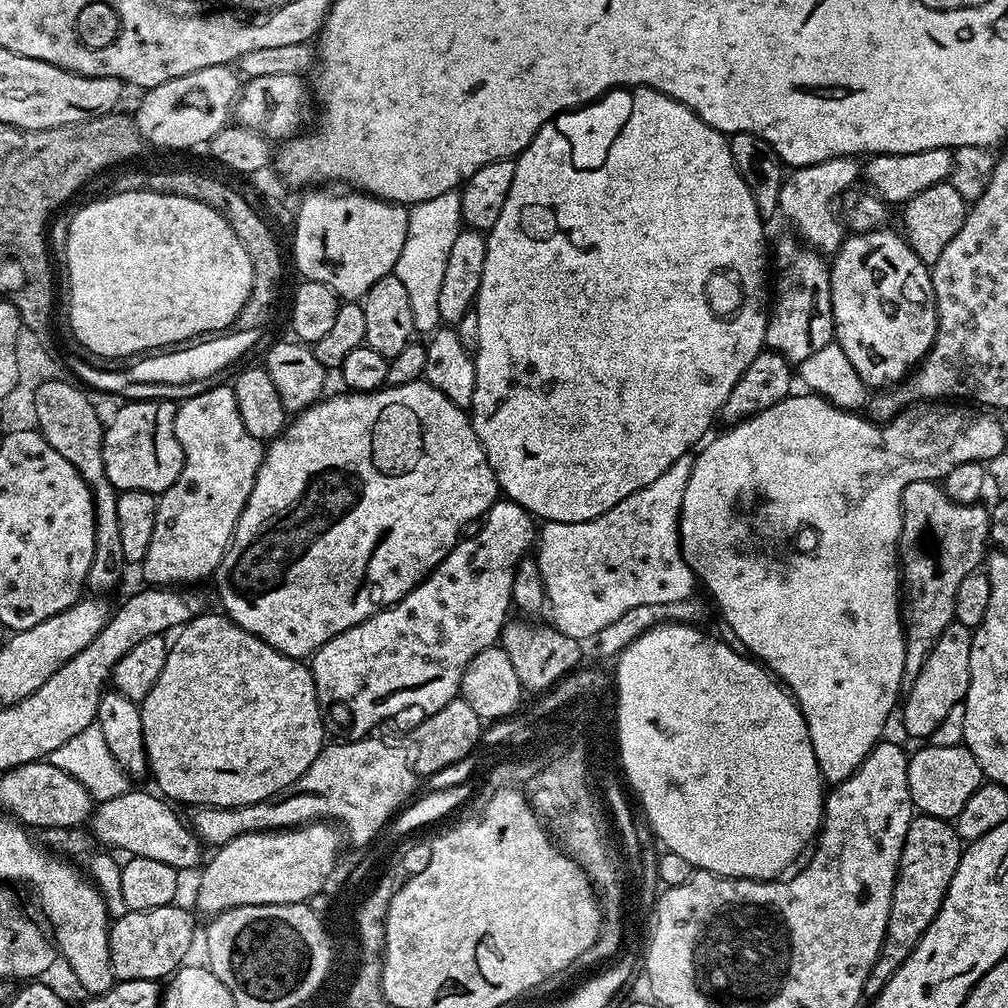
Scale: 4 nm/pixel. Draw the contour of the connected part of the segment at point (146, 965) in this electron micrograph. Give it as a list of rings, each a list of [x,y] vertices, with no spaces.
[[[173,902],[166,906],[158,906],[158,910],[138,910],[137,912],[130,912],[127,910],[121,911],[121,916],[111,921],[108,930],[108,941],[110,942],[110,962],[112,969],[116,975],[117,980],[155,980],[157,982],[163,981],[165,978],[171,977],[185,963],[184,960],[188,956],[188,951],[192,948],[192,939],[196,936],[196,924],[192,921],[192,916],[184,908],[179,908],[179,903]]]

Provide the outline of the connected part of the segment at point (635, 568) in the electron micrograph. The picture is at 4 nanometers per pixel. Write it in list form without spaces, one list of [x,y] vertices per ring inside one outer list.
[[[691,455],[678,458],[678,462],[674,462],[674,466],[670,466],[670,470],[666,470],[666,474],[662,474],[662,478],[654,478],[654,482],[650,482],[650,486],[646,486],[642,490],[638,490],[634,494],[630,494],[630,498],[622,498],[622,502],[618,502],[618,506],[614,506],[610,510],[606,510],[606,514],[602,514],[598,518],[590,518],[586,522],[544,522],[538,528],[538,548],[540,544],[540,556],[538,555],[538,563],[540,565],[540,573],[542,574],[542,582],[546,590],[546,604],[550,609],[552,608],[551,623],[557,628],[564,636],[569,636],[581,642],[591,641],[599,632],[606,626],[610,626],[610,622],[618,622],[618,618],[622,618],[622,614],[626,614],[626,610],[634,610],[634,606],[646,606],[647,604],[671,604],[674,600],[685,599],[689,595],[688,592],[692,587],[698,584],[695,574],[690,570],[690,566],[686,562],[684,553],[680,550],[680,511],[682,510],[682,498],[686,498],[686,482],[690,482],[690,470],[692,469],[693,457]]]

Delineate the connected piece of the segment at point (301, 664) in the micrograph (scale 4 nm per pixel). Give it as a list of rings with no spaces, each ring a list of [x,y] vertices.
[[[209,610],[203,616],[195,616],[191,622],[183,625],[175,633],[176,641],[174,639],[171,641],[166,654],[166,666],[162,666],[162,674],[158,674],[158,682],[154,682],[154,690],[150,690],[150,694],[146,694],[146,698],[140,704],[142,734],[148,754],[148,771],[151,779],[156,779],[161,797],[167,798],[177,805],[241,808],[268,800],[271,796],[277,796],[279,792],[286,790],[286,786],[290,786],[298,778],[302,778],[302,774],[306,774],[306,770],[310,770],[314,758],[318,758],[318,754],[326,743],[324,716],[320,713],[322,705],[316,693],[316,683],[312,677],[311,667],[304,660],[296,660],[293,656],[287,656],[274,650],[274,646],[262,642],[262,638],[242,630],[242,626],[229,620],[227,615],[215,611]]]

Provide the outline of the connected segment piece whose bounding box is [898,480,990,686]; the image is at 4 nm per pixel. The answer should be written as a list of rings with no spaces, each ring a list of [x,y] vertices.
[[[919,480],[910,482],[906,490],[902,490],[900,517],[902,530],[898,545],[898,563],[902,569],[902,619],[904,622],[904,682],[911,686],[918,678],[934,642],[946,630],[946,626],[954,623],[954,598],[958,594],[958,586],[966,574],[977,571],[985,563],[986,553],[990,548],[988,534],[988,517],[990,515],[983,503],[959,504],[954,502],[943,487],[935,480]]]

